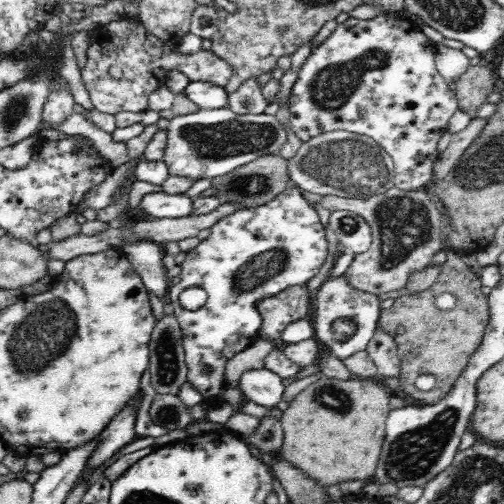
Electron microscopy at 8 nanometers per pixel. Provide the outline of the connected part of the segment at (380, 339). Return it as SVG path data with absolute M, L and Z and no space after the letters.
M379 324L373 337L369 340L366 351L378 367L380 377L399 375L401 360L397 353L397 346L398 343L394 337L386 329L382 329Z

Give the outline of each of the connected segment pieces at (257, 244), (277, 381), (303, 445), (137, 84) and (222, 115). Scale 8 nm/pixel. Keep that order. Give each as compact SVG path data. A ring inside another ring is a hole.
M289 186L284 192L270 202L256 208L240 208L228 216L222 217L211 227L210 237L186 253L181 264L179 283L169 288L169 300L174 306L175 319L182 331L182 346L185 352L185 363L188 365L187 378L202 393L205 408L223 402L219 396L225 392L223 379L224 365L229 358L242 352L257 338L259 317L254 313L255 304L269 296L282 292L285 288L302 286L310 282L320 268L326 264L330 248L326 239L325 226L302 191ZM198 287L208 293L207 303L196 312L184 310L178 296L183 290Z
M266 367L248 369L242 372L237 389L246 401L256 402L266 408L280 402L284 386L283 378Z
M322 376L295 395L281 414L284 438L279 451L282 458L293 466L306 468L304 472L310 472L310 476L314 476L322 484L334 484L346 478L364 480L372 476L380 456L380 452L372 452L372 450L378 450L384 440L384 420L390 414L390 406L388 406L390 394L386 386L374 384L371 379L337 379Z
M126 15L120 20L108 22L105 26L95 25L89 30L89 38L88 48L86 48L86 63L80 67L82 85L95 108L106 114L114 115L117 112L147 110L150 91L160 89L165 85L170 72L179 72L190 82L206 82L221 88L225 88L232 79L232 67L211 50L200 49L192 54L182 53L176 48L176 42L162 40L147 32L135 16Z
M228 106L219 109L200 109L169 120L164 162L170 175L209 178L222 176L237 166L268 154L279 155L288 142L288 130L275 116L236 114Z

